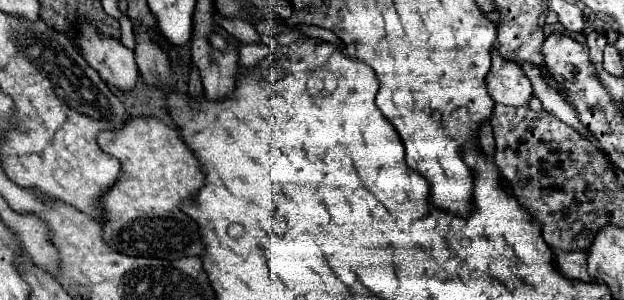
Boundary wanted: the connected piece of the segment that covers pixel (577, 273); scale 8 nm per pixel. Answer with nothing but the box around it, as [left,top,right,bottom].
[554,253,590,281]

